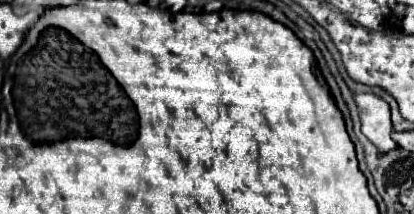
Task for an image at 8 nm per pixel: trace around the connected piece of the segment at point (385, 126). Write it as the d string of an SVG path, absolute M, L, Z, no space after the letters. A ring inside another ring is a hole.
M357 94L355 102L359 106L359 116L361 116L361 130L363 134L379 148L379 152L389 152L397 148L395 140L391 138L393 134L393 124L391 124L391 108L389 104L373 94Z

